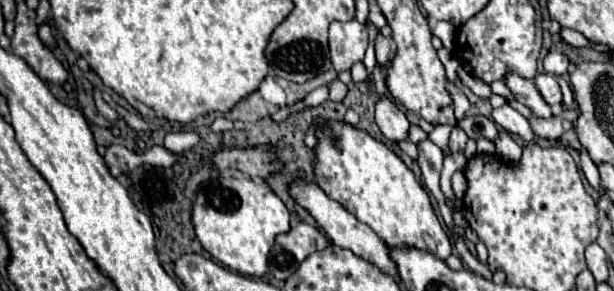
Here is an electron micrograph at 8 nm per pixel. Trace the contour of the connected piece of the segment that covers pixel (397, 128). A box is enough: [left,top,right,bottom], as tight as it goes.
[375,97,409,141]

